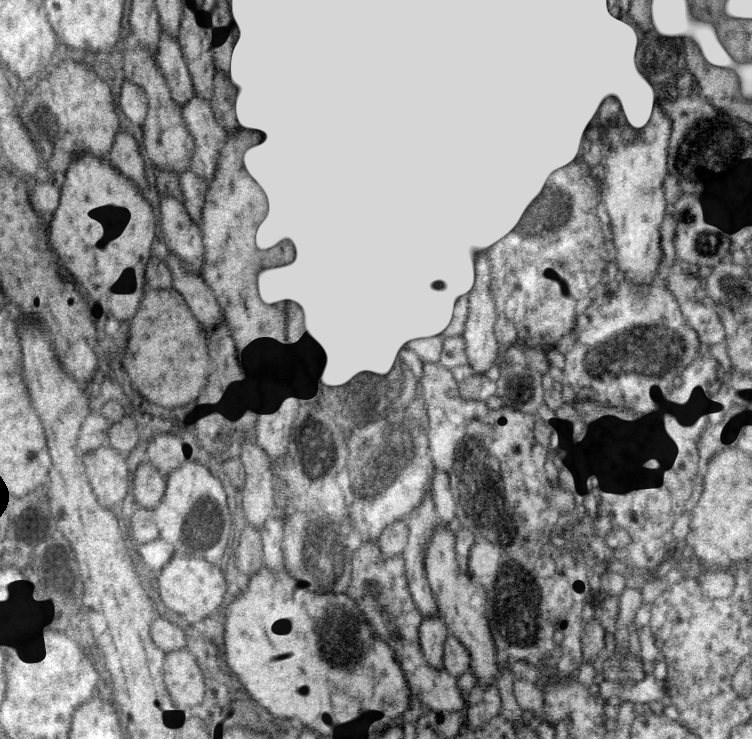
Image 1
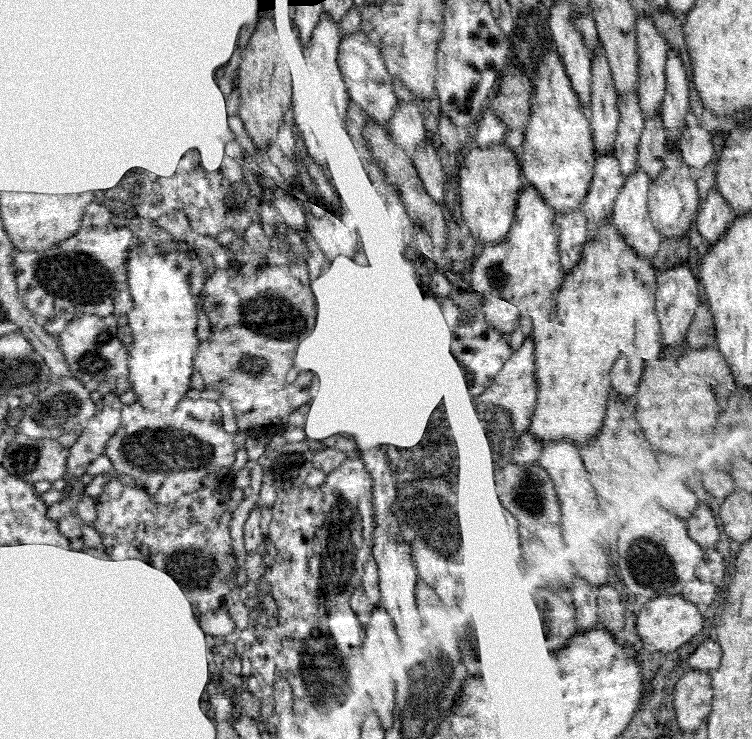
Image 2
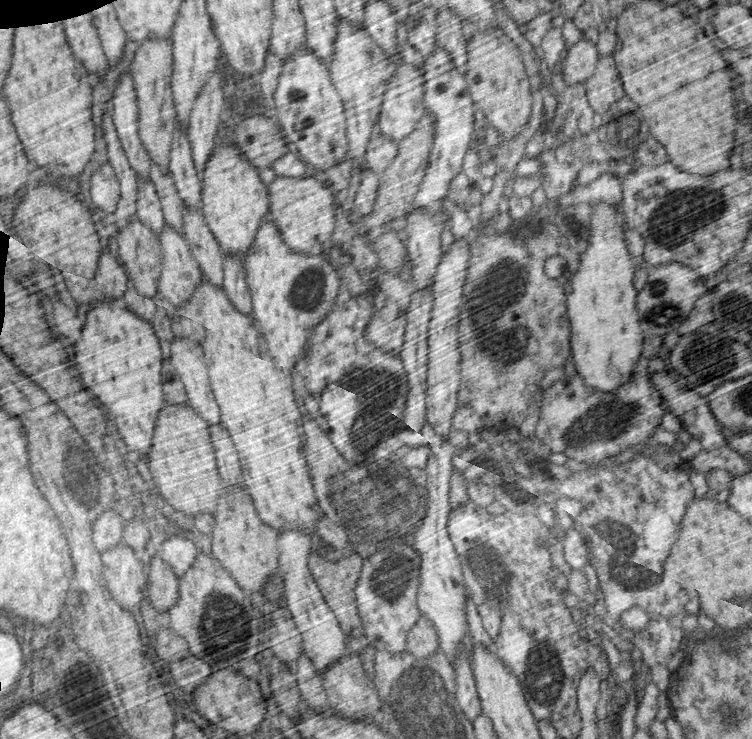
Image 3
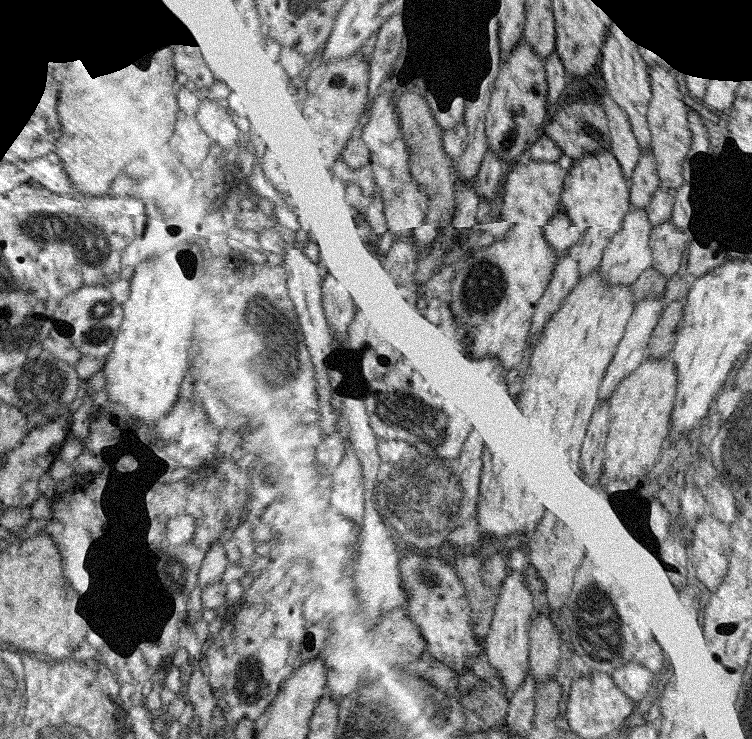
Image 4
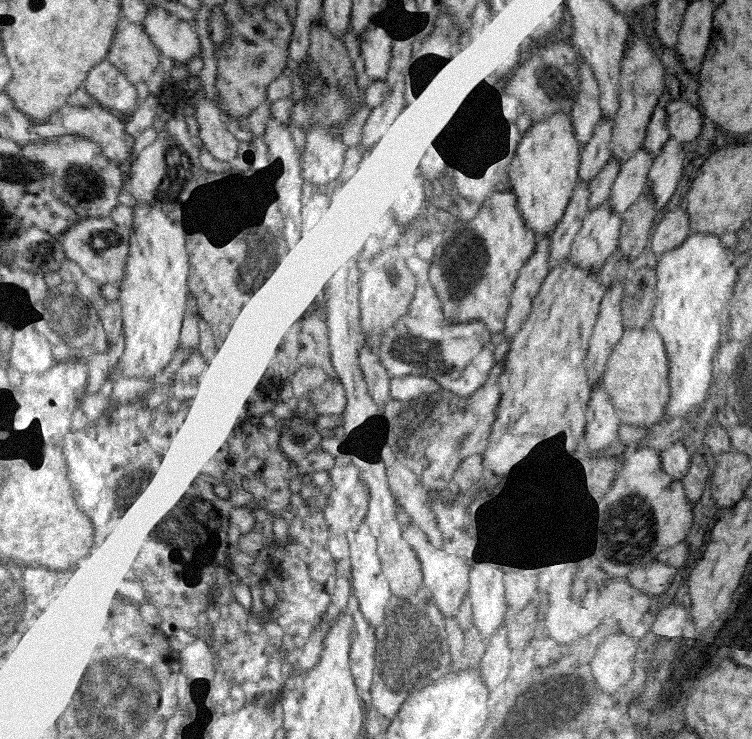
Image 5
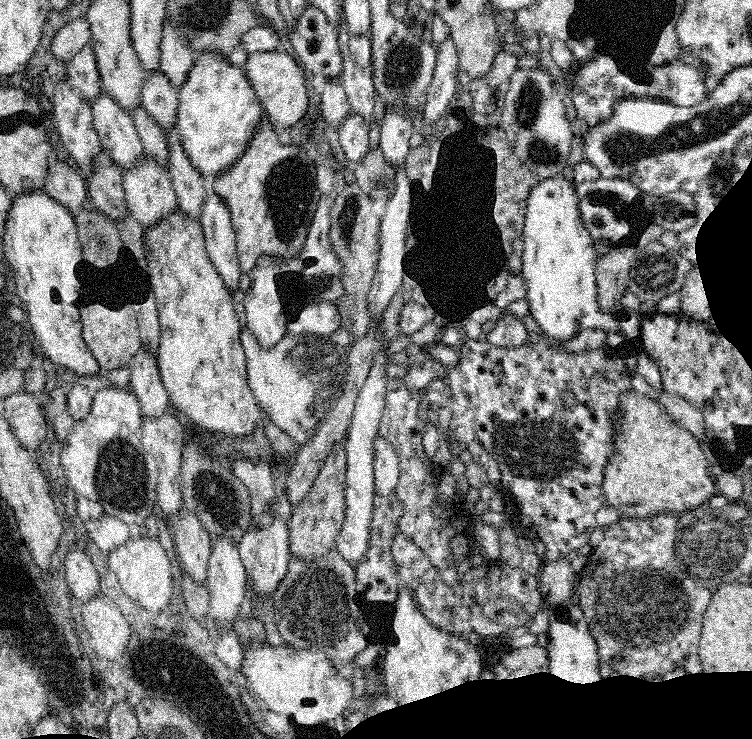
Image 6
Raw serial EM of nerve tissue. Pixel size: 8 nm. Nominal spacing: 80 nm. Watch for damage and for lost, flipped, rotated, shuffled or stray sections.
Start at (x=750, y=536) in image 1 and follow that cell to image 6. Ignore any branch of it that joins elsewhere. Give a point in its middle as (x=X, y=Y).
(x=661, y=471)

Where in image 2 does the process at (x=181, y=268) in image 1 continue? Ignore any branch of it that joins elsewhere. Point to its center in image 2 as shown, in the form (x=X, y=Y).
(x=626, y=370)

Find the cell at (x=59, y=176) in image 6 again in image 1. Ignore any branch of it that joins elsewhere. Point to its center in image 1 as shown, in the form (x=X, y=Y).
(x=125, y=155)

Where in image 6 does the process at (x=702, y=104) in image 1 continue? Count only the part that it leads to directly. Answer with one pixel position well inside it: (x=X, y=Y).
(x=664, y=149)

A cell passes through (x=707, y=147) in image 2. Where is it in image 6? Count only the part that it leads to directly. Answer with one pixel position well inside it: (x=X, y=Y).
(x=70, y=39)

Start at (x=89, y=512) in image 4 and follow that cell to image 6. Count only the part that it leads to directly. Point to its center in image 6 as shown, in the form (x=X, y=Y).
(x=549, y=454)

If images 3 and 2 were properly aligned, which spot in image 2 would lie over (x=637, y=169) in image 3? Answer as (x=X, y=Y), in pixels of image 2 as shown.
(x=112, y=225)

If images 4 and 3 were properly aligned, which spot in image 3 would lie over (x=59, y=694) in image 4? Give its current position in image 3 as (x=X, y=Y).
(x=730, y=656)

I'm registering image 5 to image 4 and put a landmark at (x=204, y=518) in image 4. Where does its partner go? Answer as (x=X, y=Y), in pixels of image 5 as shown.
(x=249, y=481)

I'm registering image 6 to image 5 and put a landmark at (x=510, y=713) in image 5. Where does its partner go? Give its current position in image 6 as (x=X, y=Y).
(x=208, y=676)

